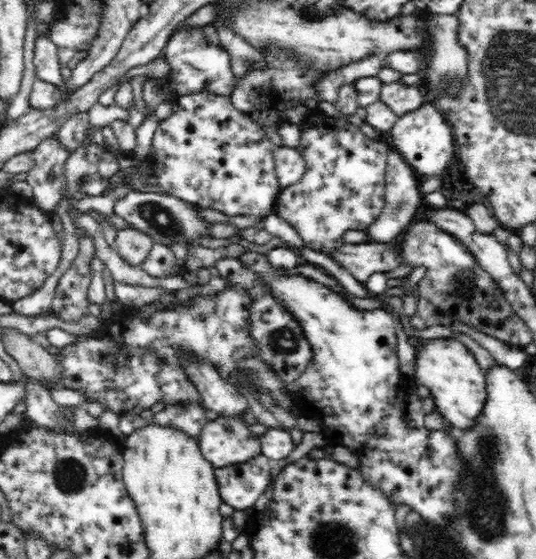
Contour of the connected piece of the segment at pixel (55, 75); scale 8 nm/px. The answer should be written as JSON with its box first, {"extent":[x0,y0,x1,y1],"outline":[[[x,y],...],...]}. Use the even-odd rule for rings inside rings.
{"extent":[33,33,64,86],"outline":[[[46,33],[36,37],[33,63],[37,79],[56,86],[64,85],[56,44]]]}

